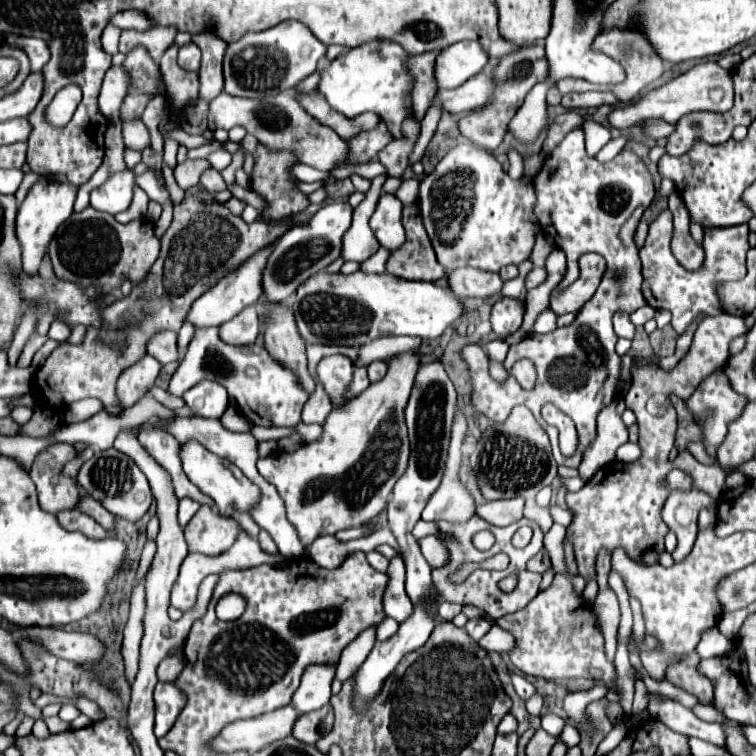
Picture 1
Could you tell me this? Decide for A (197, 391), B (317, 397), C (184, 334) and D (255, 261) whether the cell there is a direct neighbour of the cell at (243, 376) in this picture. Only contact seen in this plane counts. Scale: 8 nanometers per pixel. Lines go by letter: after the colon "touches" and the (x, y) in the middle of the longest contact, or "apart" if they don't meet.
A: touches (207, 380)
B: touches (302, 407)
C: touches (191, 338)
D: touches (207, 326)

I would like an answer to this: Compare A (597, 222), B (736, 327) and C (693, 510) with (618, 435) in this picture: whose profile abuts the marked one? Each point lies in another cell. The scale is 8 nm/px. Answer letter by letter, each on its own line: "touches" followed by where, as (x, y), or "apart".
A: touches (596, 432)
B: touches (598, 469)
C: apart

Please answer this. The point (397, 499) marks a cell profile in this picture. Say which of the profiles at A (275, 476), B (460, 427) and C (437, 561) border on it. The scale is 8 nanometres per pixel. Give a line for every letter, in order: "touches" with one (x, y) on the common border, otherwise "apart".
A: touches (407, 435)
B: touches (444, 464)
C: touches (423, 556)

